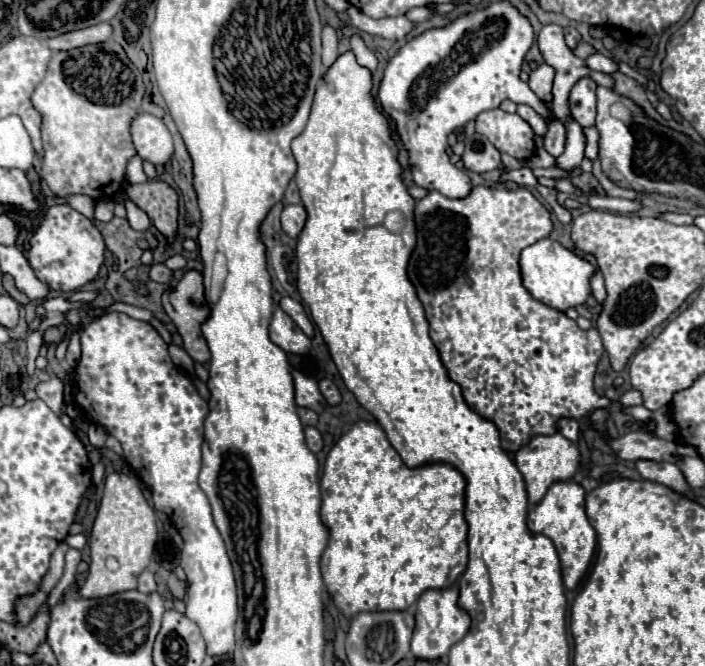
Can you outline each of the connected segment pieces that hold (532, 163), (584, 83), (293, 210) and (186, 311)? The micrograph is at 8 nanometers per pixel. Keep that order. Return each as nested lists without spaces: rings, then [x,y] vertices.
[[[538,148],[534,152],[534,156],[528,158],[528,166],[530,168],[554,168],[556,166],[556,158],[550,152],[546,152],[544,148]]]
[[[580,78],[568,96],[570,116],[584,128],[594,126],[596,118],[596,88],[598,84],[592,78]]]
[[[288,204],[288,206],[284,208],[280,220],[282,220],[284,232],[286,232],[290,238],[298,238],[300,232],[302,232],[302,228],[304,228],[304,224],[306,224],[306,208],[304,208],[302,204],[296,204],[296,206]]]
[[[188,270],[182,280],[176,284],[176,288],[166,290],[162,294],[162,306],[170,320],[176,324],[178,334],[184,340],[184,350],[190,354],[194,362],[208,362],[210,360],[210,350],[206,346],[206,340],[202,336],[202,324],[210,316],[210,306],[208,300],[204,298],[204,276],[198,270]]]

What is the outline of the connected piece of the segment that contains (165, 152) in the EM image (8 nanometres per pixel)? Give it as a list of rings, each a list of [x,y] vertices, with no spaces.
[[[146,112],[136,114],[130,126],[130,134],[136,146],[136,154],[142,160],[152,162],[154,166],[166,164],[170,160],[174,152],[172,136],[160,118]]]

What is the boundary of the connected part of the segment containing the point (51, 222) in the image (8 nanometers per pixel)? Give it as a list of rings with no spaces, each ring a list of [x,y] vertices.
[[[54,204],[34,230],[26,258],[40,282],[56,292],[76,292],[98,276],[104,264],[104,238],[90,218],[68,204]]]

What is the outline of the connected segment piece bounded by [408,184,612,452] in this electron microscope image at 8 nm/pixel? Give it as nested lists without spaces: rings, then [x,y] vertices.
[[[472,186],[470,194],[466,198],[446,198],[442,196],[438,190],[428,190],[428,194],[416,202],[414,206],[414,222],[416,222],[416,232],[418,232],[418,240],[416,240],[416,248],[410,256],[408,262],[408,278],[416,288],[418,300],[424,306],[426,312],[426,320],[430,324],[430,338],[434,342],[434,346],[440,352],[440,360],[444,364],[444,368],[448,370],[450,380],[454,380],[460,388],[462,388],[462,396],[466,400],[466,404],[480,414],[482,418],[490,420],[496,424],[500,438],[502,438],[502,448],[508,452],[516,452],[518,448],[522,448],[524,444],[528,444],[528,440],[532,440],[532,436],[540,436],[540,434],[554,434],[556,432],[556,424],[562,418],[582,418],[586,416],[590,410],[594,408],[608,408],[612,402],[604,396],[598,396],[594,392],[594,374],[596,374],[596,366],[598,360],[604,352],[602,348],[602,338],[598,334],[596,328],[590,330],[580,330],[578,324],[574,320],[570,320],[564,312],[554,310],[546,304],[542,304],[540,300],[532,298],[532,294],[524,288],[522,284],[522,274],[520,274],[520,252],[528,246],[532,246],[534,242],[548,238],[550,232],[554,230],[552,226],[552,218],[550,212],[544,208],[544,204],[540,200],[534,198],[534,194],[526,188],[514,188],[514,190],[506,190],[506,188],[490,188],[490,186]]]

